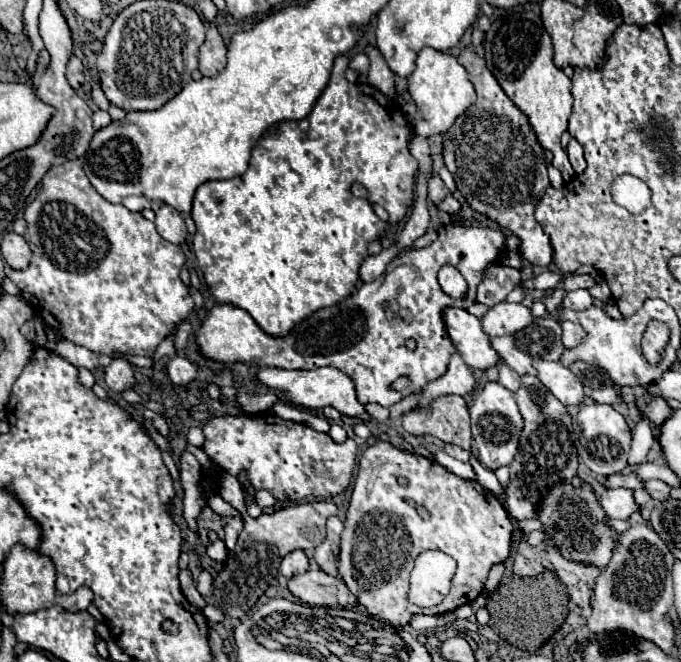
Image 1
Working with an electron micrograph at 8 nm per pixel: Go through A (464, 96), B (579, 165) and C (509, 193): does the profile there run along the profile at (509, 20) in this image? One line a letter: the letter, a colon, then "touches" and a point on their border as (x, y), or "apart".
A: apart
B: touches (570, 162)
C: touches (513, 103)

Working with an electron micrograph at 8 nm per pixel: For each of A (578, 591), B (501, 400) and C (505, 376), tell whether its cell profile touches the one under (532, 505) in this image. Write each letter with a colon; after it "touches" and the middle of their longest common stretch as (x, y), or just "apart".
A: apart
B: touches (522, 428)
C: touches (518, 384)

